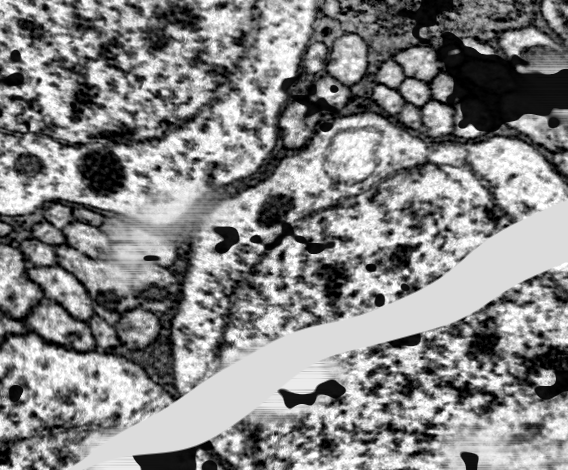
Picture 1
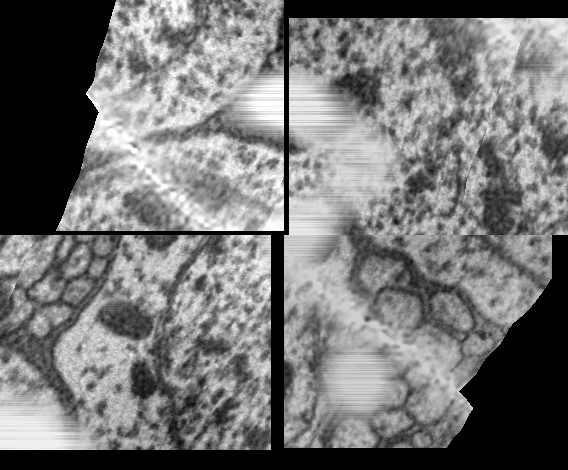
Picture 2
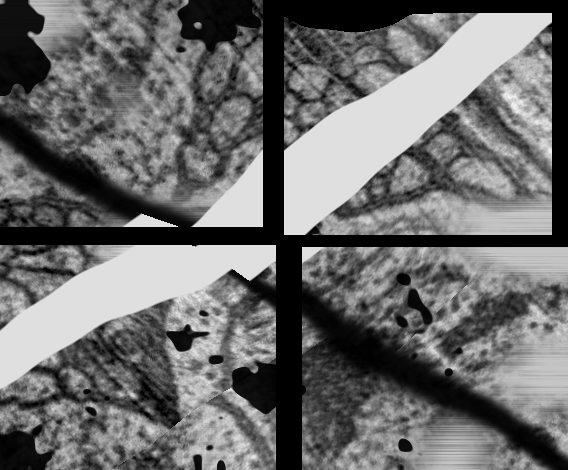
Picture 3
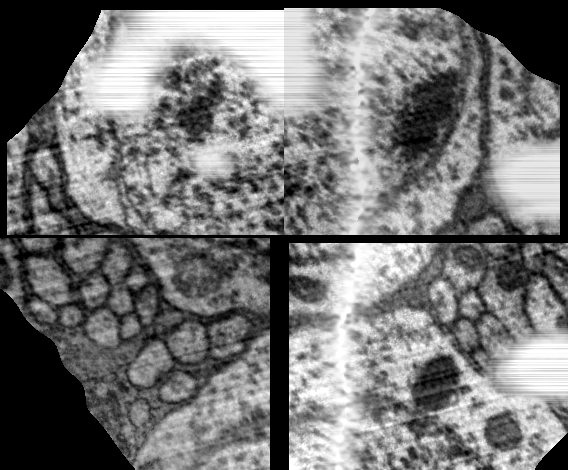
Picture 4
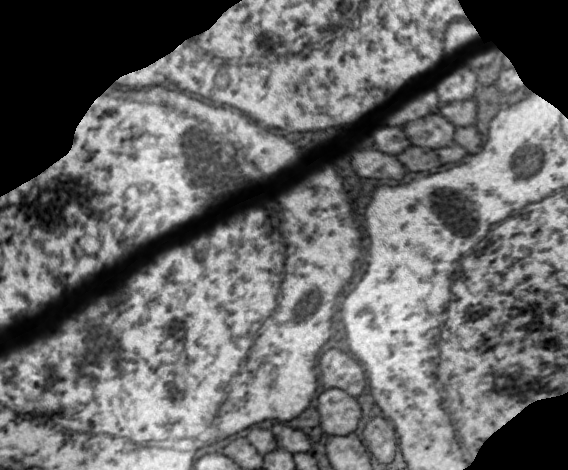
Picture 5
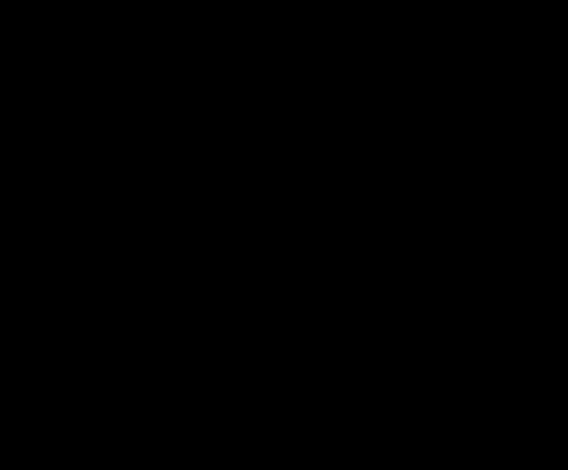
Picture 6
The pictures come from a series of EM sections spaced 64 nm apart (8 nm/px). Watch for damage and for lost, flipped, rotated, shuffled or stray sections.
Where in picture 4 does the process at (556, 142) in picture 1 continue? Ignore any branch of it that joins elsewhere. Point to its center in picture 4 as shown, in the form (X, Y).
(48, 222)

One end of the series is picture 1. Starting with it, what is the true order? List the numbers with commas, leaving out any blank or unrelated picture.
1, 4, 5, 2, 3

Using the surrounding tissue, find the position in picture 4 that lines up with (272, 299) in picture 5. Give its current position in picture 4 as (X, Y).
(296, 255)

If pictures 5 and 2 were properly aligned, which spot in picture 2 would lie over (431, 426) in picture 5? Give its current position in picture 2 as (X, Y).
(487, 274)

